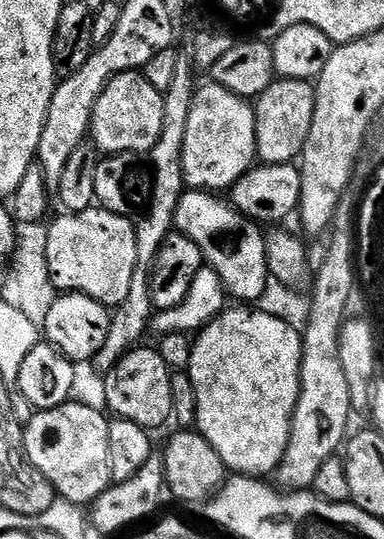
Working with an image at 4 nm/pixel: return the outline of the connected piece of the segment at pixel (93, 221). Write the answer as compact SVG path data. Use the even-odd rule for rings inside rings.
M98 206L62 215L48 227L48 266L55 288L86 294L108 308L118 308L129 296L138 260L134 221Z

